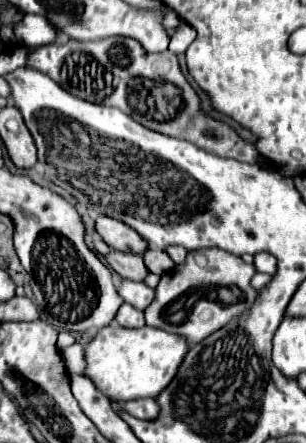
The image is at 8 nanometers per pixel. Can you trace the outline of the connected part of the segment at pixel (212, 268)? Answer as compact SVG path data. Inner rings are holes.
M221 249L191 251L185 263L177 265L173 273L165 273L161 277L155 289L155 299L145 309L145 321L149 327L183 335L189 341L189 345L195 345L253 307L259 295L259 291L251 287L251 277L255 273L257 273L255 265L247 265L241 257L229 255ZM199 255L203 255L205 261L201 261ZM211 287L223 287L223 289L211 289ZM177 301L185 305L171 305Z

